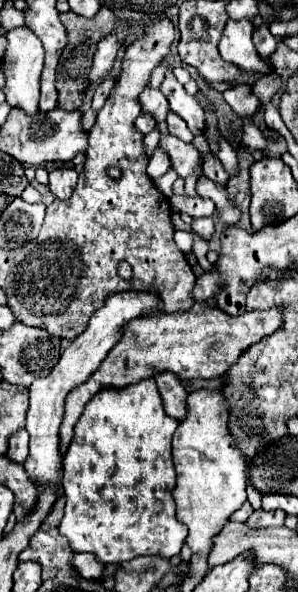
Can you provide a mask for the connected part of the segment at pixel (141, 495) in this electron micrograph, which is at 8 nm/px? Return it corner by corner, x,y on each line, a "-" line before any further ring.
152,377
122,389
106,387
90,399
74,427
74,437
64,455
62,483
66,493
66,509
58,531
68,539
72,551
94,553
104,565
124,563
138,555
172,557
180,553
188,529
178,521
176,503
172,497
176,473
170,445
176,427
178,421
164,411
162,397

